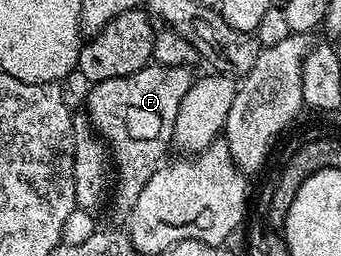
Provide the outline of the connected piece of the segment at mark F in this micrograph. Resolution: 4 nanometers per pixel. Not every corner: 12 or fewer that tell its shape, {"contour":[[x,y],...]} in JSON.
{"contour":[[148,64],[101,80],[86,117],[113,159],[130,214],[164,165],[193,83]]}

